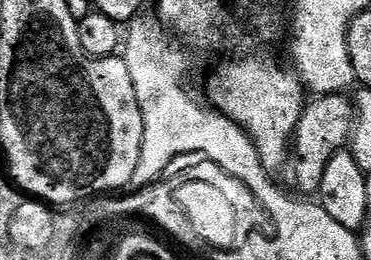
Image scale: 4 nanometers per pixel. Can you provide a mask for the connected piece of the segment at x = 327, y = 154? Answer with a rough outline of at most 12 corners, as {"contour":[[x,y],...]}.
{"contour":[[346,94],[304,106],[289,159],[300,196],[318,192],[325,165],[350,144]]}

